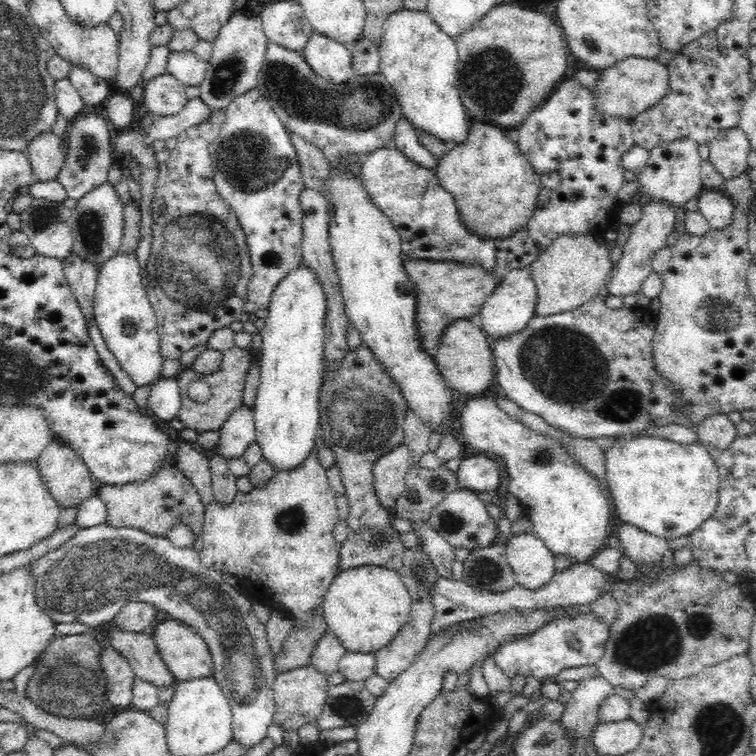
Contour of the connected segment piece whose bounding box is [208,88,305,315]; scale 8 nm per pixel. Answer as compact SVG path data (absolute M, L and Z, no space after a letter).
M257 88L242 94L224 110L224 113L226 120L220 130L219 138L212 142L208 152L212 159L212 177L217 191L238 217L250 249L254 274L248 284L248 296L244 308L244 311L250 315L267 309L278 281L303 260L301 249L303 214L298 195L305 184L287 127Z

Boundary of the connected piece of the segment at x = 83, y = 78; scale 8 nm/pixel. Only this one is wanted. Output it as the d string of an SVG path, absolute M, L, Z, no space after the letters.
M71 63L67 78L86 105L100 104L108 98L111 81L98 78L76 63Z

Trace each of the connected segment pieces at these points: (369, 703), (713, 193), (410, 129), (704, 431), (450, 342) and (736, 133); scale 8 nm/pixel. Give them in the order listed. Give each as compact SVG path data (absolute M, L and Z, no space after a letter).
M346 680L342 684L331 684L322 712L315 718L315 725L320 730L357 727L370 718L376 701L377 697L362 681Z
M704 189L698 199L698 210L708 219L712 229L726 230L736 221L736 204L720 190Z
M402 117L396 125L394 136L396 148L407 157L414 159L418 164L430 169L438 166L438 157L435 157L422 143L420 143L420 130L406 117Z
M724 413L706 417L701 421L693 426L693 430L702 446L708 445L723 451L738 437L737 427Z
M458 319L445 331L433 353L440 375L455 394L478 396L478 392L494 387L495 367L487 336L474 328L468 319Z
M736 125L721 130L709 142L709 161L724 178L736 178L745 172L751 150L752 145L750 145L748 135Z

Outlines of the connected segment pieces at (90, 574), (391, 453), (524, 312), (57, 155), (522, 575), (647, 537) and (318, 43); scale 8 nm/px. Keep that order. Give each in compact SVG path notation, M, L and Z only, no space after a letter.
M108 521L96 526L89 526L83 528L74 534L72 538L66 544L62 544L60 548L52 550L41 556L34 561L33 570L36 578L36 599L38 599L38 605L50 615L50 618L59 622L72 622L80 621L90 628L101 625L102 623L110 623L116 616L118 616L122 607L132 601L144 601L154 605L159 611L172 616L172 618L182 621L187 624L191 629L198 633L208 645L211 657L213 660L213 674L216 677L220 688L224 691L226 698L230 701L232 707L232 736L236 737L242 745L246 745L248 750L253 744L258 743L266 734L267 724L273 719L275 713L275 700L273 695L273 684L275 682L274 664L272 661L272 653L268 646L268 640L266 639L266 625L258 621L258 617L254 615L251 601L243 594L236 593L236 590L232 586L228 586L224 583L222 575L214 570L206 569L206 566L202 564L199 557L199 551L194 547L178 547L168 539L168 537L156 536L147 533L144 529L130 528L130 527L115 527Z
M405 442L381 454L372 465L373 485L380 506L395 506L395 500L406 488L406 476L416 467L410 447Z
M512 269L500 278L500 282L495 286L496 290L490 294L482 304L480 316L484 324L484 330L491 338L504 338L510 334L516 334L526 328L528 320L533 318L534 306L538 302L535 282L533 281L530 269Z
M44 131L29 142L25 154L29 158L35 180L55 180L55 174L58 174L64 162L61 139L54 131Z
M512 533L503 542L510 567L520 585L528 589L542 588L555 576L556 559L538 535Z
M628 523L620 526L618 538L621 541L621 550L626 556L630 556L635 563L646 563L647 566L658 564L669 548L668 539Z
M318 31L312 33L302 53L316 74L334 84L346 82L355 74L348 47Z

